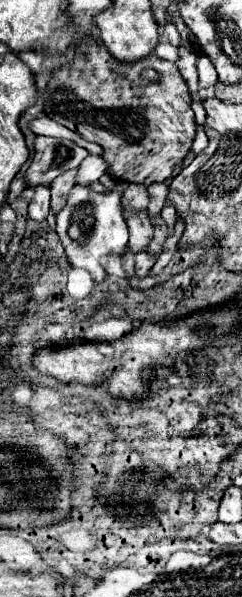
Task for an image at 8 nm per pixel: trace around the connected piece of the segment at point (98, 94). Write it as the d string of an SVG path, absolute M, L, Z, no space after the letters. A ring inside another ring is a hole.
M93 35L81 39L69 65L53 71L45 95L45 113L57 123L81 133L87 141L101 145L105 149L103 159L109 163L109 173L117 181L143 185L151 185L155 181L165 181L167 177L171 177L175 167L181 165L187 157L197 131L195 115L191 109L191 93L187 89L187 81L181 77L181 71L175 63L153 55L149 57L149 61L141 61L141 65L117 65L117 61L109 57L105 45L101 45L101 41ZM147 67L161 71L163 81L153 85L139 83L139 71Z

